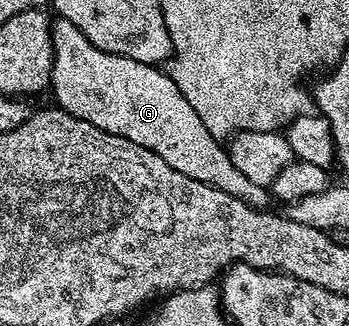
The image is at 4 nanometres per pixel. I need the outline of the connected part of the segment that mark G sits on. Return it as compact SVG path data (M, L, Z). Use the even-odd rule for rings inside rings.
M54 20L52 27L51 94L57 100L54 101L56 108L75 119L91 123L91 127L99 127L99 131L131 139L131 143L139 143L139 147L155 151L167 167L175 167L175 171L179 171L179 175L187 175L187 179L199 179L199 183L227 191L256 209L268 206L270 190L259 183L251 183L251 179L231 163L228 148L213 137L207 127L203 127L203 119L195 115L195 107L187 103L183 91L179 91L166 70L164 73L164 68L99 51L91 39L87 39L87 35L83 35L83 31L70 21Z

